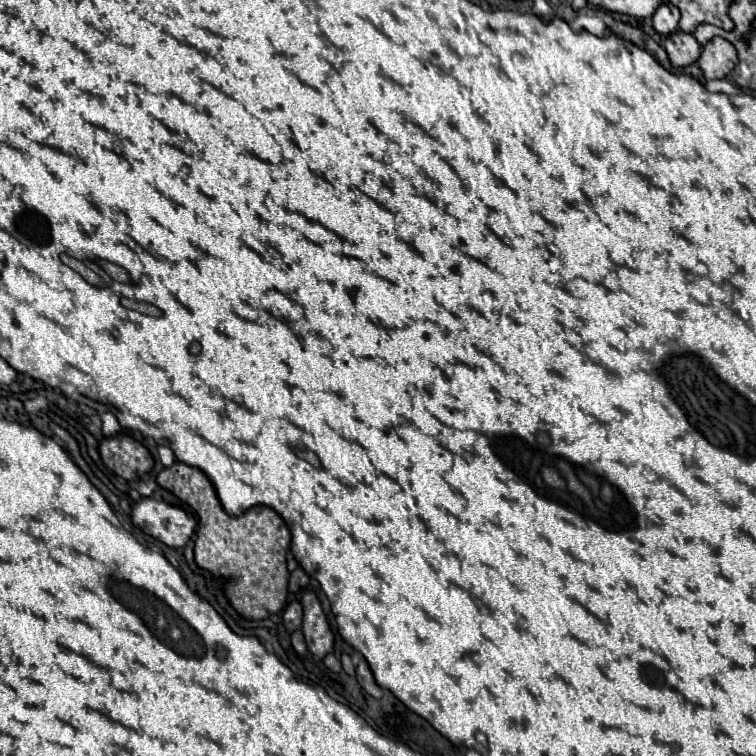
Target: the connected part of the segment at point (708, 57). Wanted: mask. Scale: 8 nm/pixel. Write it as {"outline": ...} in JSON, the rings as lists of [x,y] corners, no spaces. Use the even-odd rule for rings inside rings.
{"outline":[[[716,36],[702,48],[698,62],[700,62],[700,68],[708,80],[726,78],[738,62],[736,48],[728,40]]]}

